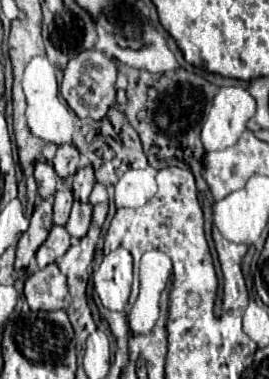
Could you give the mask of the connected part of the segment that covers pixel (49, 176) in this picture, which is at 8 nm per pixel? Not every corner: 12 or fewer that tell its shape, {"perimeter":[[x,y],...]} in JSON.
{"perimeter":[[49,163],[35,165],[41,199],[55,195],[59,177]]}

